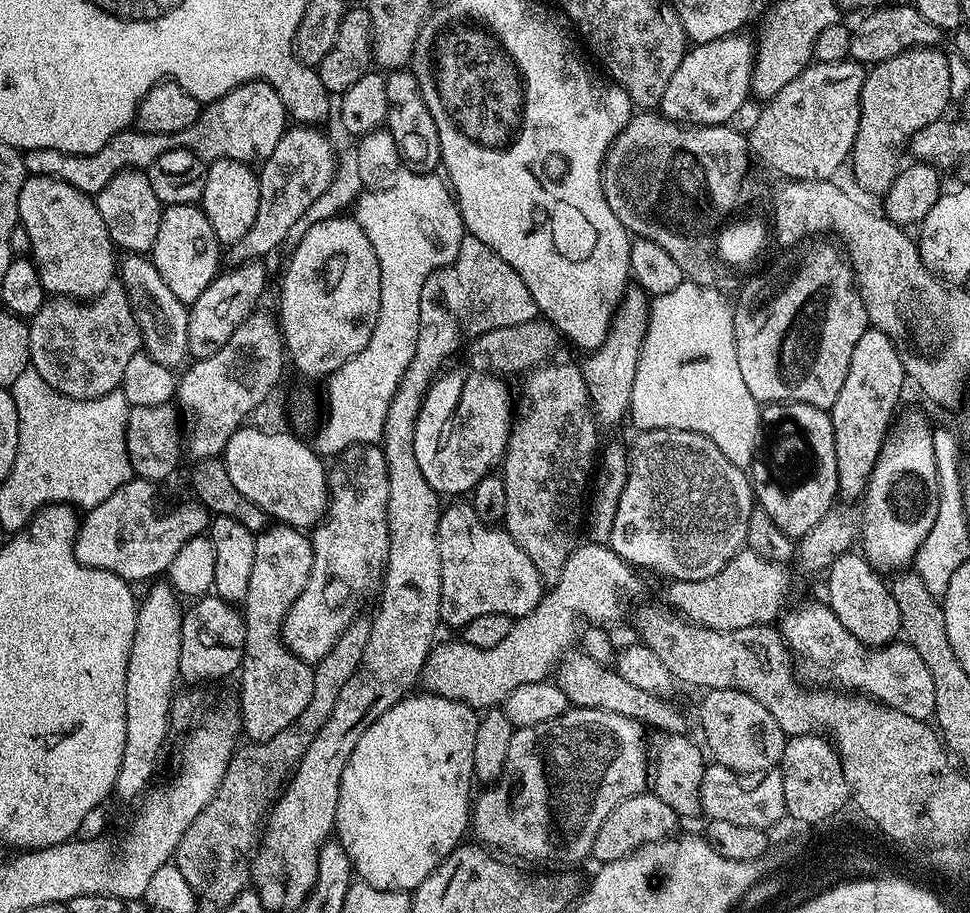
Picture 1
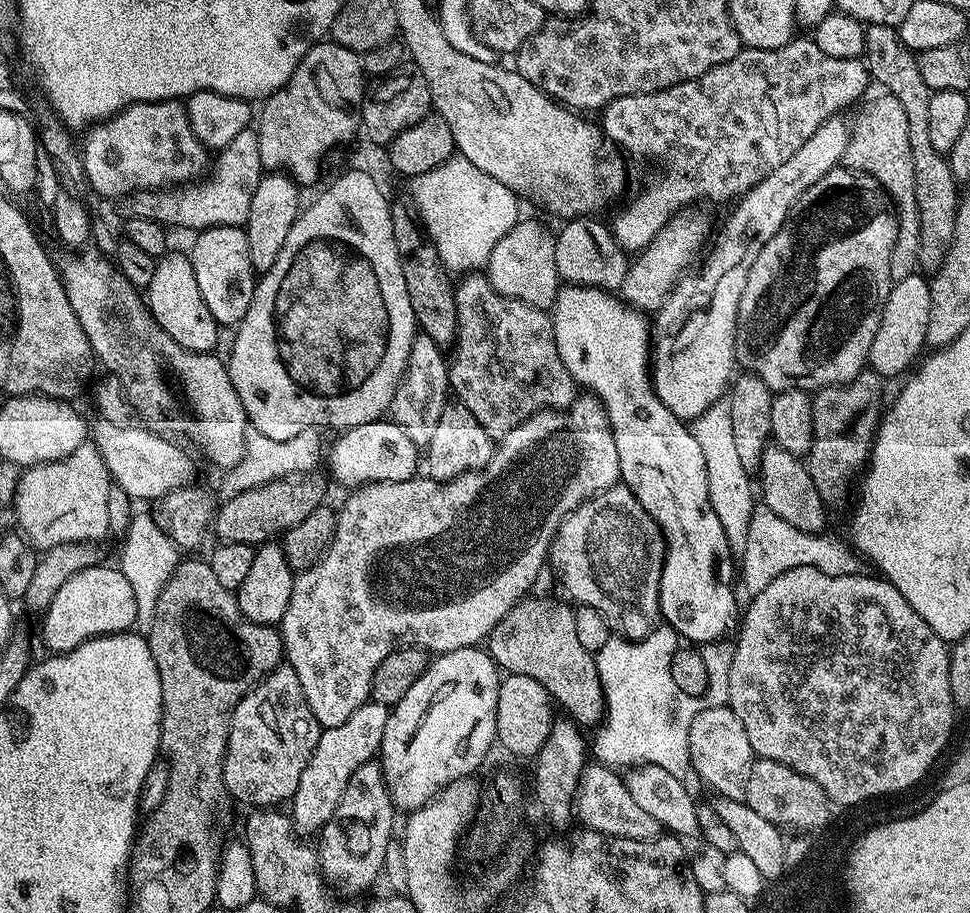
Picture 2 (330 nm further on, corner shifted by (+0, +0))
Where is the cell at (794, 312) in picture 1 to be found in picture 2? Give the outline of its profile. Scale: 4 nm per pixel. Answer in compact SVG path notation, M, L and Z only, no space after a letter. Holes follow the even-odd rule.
M837 166L831 172L827 172L806 194L802 194L796 200L796 205L790 210L786 222L762 246L754 266L750 266L750 274L746 278L746 290L742 290L742 302L738 306L738 322L736 323L736 362L745 373L762 378L772 393L789 392L798 390L815 394L821 388L829 388L835 384L845 384L855 378L860 372L865 371L868 355L870 354L870 342L874 342L874 334L878 334L878 326L882 318L881 306L892 289L893 280L890 278L890 250L896 244L896 235L900 229L895 207L880 183L872 177L851 171L843 166Z

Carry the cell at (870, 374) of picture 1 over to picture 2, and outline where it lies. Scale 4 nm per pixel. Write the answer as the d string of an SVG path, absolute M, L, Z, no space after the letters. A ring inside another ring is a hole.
M917 274L895 281L886 302L880 307L882 318L878 334L874 334L874 342L870 342L867 367L881 378L903 377L925 351L926 325L930 322L930 283L927 279L923 280L922 276Z

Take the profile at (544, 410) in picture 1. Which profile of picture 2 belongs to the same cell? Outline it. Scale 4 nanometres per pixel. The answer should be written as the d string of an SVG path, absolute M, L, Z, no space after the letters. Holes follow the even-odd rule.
M484 274L461 275L455 290L458 326L450 348L448 387L451 395L478 418L478 426L486 430L493 442L499 442L514 426L535 412L563 410L576 401L578 385L570 370L566 370L562 354L558 354L558 342L554 342L552 318L548 312L498 294Z

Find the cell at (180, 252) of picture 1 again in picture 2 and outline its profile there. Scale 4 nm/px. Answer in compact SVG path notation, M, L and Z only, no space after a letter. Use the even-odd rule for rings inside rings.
M169 251L156 260L154 278L150 278L146 289L146 303L157 326L178 346L191 352L212 352L221 329L210 314L206 302L202 302L202 293L198 290L198 281L194 278L194 266L187 255Z

